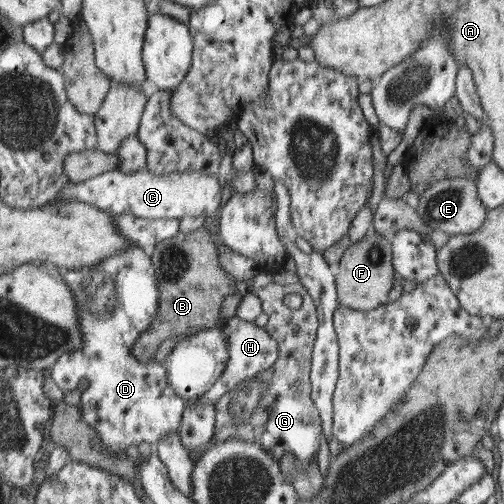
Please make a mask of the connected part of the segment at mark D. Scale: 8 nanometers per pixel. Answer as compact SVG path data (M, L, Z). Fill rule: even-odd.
M130 246L123 254L108 256L89 268L63 270L63 278L76 302L84 343L56 360L50 368L51 378L68 392L76 390L80 382L88 382L79 406L83 420L100 436L100 452L127 454L131 444L146 441L154 447L158 440L177 434L187 400L171 387L164 365L140 364L132 354L132 345L158 315L158 274L151 256Z

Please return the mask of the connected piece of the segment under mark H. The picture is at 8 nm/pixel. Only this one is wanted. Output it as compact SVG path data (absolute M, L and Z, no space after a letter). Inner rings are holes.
M230 316L218 327L222 331L228 347L230 347L230 358L219 380L203 395L199 396L202 404L217 403L224 395L235 390L236 387L250 382L260 373L270 369L279 358L277 342L268 334L265 328L256 326L254 321L248 322L248 320L242 320L238 316Z

